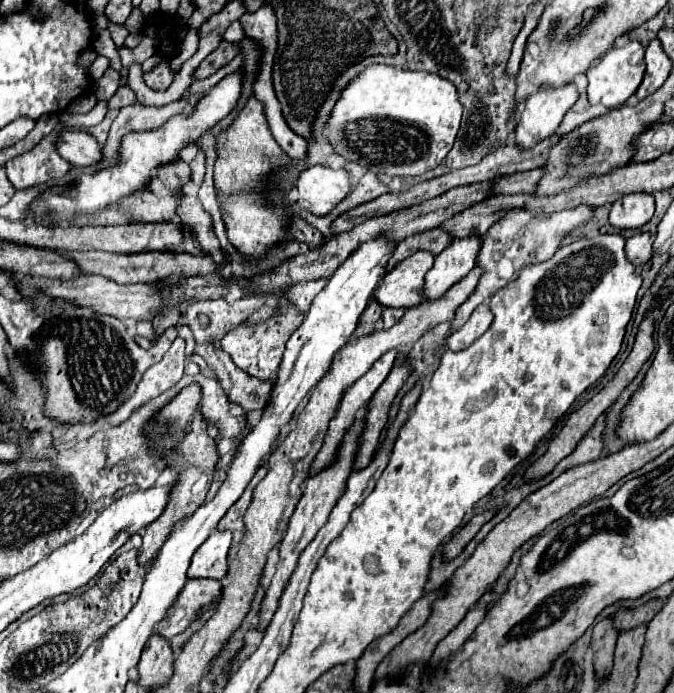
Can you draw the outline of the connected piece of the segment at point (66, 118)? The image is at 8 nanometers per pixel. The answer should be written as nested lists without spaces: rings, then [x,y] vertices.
[[[98,101],[98,105],[90,113],[84,113],[84,115],[62,113],[60,121],[64,127],[92,127],[92,125],[98,125],[104,119],[104,115],[106,115],[106,101]]]

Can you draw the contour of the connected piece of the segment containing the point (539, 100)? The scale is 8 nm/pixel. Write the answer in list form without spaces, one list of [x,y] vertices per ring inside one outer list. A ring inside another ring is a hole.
[[[572,83],[532,95],[524,103],[524,111],[516,123],[516,145],[528,151],[540,141],[552,137],[560,127],[564,113],[576,103],[576,99],[578,91]]]

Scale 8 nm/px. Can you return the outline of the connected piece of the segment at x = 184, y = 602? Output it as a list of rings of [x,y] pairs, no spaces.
[[[188,579],[174,605],[168,609],[166,619],[160,621],[156,631],[166,639],[182,633],[190,621],[196,617],[198,609],[218,601],[222,589],[222,581],[218,579]]]

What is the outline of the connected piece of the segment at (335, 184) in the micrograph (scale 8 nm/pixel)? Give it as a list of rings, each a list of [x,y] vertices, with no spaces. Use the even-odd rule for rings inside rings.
[[[314,165],[298,175],[298,205],[314,215],[326,215],[350,193],[344,169]]]

